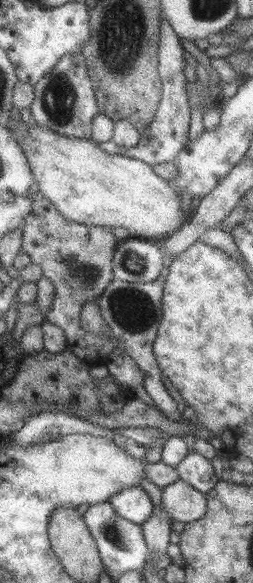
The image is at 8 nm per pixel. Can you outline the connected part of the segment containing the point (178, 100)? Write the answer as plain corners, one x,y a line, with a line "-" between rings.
159,17
159,51
158,51
158,77
162,84
162,97
159,106
155,111
153,120
145,131
140,133
138,143
129,150
117,148
113,141
105,141
98,147
106,153
112,155
123,155
137,159
142,163
150,166
155,164
174,162
179,151
187,144
187,131
189,131
190,121
190,104
188,103
188,95
186,95
185,75
183,74
183,66
185,59
183,58
183,47
179,43
177,34
171,29
169,22
165,18

